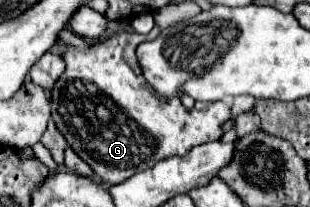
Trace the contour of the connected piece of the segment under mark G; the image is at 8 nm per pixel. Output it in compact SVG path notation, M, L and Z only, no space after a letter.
M158 27L148 35L122 31L86 49L66 45L62 53L66 69L52 89L52 119L68 145L108 185L154 167L160 159L186 155L200 143L218 141L222 123L230 119L230 107L222 101L204 111L186 109L180 99L164 99L146 85L134 51L142 41L156 39L158 33Z

